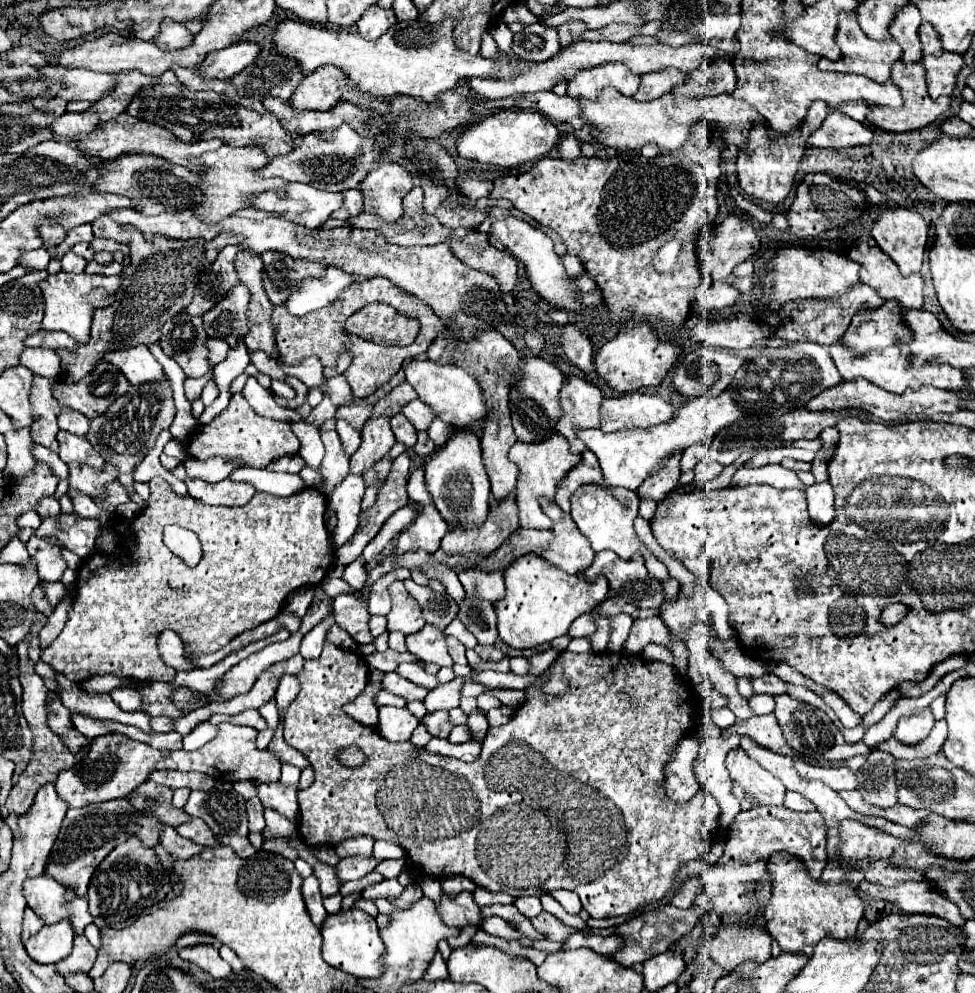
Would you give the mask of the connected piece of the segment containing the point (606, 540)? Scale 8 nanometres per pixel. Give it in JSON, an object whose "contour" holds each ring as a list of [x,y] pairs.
{"contour":[[[585,485],[571,497],[571,517],[577,523],[579,531],[589,539],[591,549],[595,553],[609,549],[617,553],[621,559],[629,559],[629,557],[635,557],[635,553],[639,553],[645,559],[645,565],[651,577],[665,583],[669,579],[667,567],[657,557],[651,555],[647,545],[635,533],[633,521],[637,517],[637,511],[639,511],[639,497],[635,491],[629,491],[629,489],[619,489],[619,487],[605,489],[599,485]]]}

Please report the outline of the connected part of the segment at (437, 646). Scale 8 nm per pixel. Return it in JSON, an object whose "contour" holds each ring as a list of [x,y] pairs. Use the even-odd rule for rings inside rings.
{"contour":[[[425,625],[419,633],[409,635],[407,649],[425,663],[435,663],[439,667],[453,667],[453,659],[447,653],[445,637],[433,625]]]}

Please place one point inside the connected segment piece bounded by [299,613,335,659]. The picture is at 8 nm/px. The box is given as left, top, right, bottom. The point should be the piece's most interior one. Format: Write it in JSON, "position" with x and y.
{"position":[313,642]}

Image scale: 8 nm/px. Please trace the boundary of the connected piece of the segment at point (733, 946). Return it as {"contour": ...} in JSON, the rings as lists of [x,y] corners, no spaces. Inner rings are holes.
{"contour":[[[725,923],[709,941],[709,949],[713,961],[731,973],[731,969],[737,969],[747,961],[753,961],[757,965],[769,961],[771,937],[761,927]]]}

